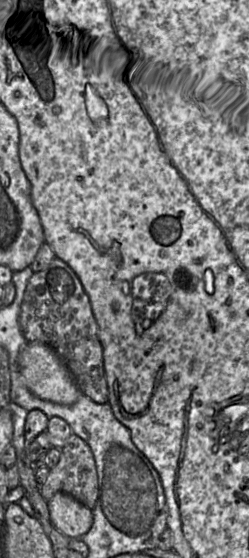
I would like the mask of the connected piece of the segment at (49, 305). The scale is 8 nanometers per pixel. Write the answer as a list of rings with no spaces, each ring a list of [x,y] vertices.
[[[56,257],[46,269],[33,273],[21,303],[19,325],[27,342],[44,343],[57,353],[82,394],[98,404],[108,403],[103,348],[90,299],[64,259]]]

